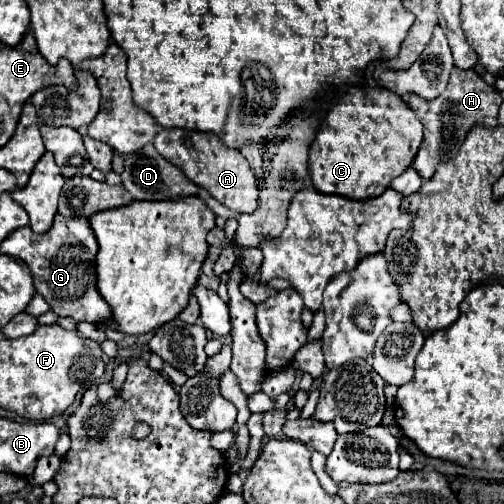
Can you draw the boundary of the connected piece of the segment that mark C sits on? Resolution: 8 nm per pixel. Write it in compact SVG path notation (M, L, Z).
M356 86L356 88L348 90L340 98L340 102L328 112L320 132L316 134L314 142L310 144L310 152L308 152L310 178L316 186L316 190L322 194L338 194L338 196L344 196L350 200L376 198L390 186L394 176L400 176L402 172L406 172L412 166L416 152L422 144L422 130L424 130L422 124L416 120L414 112L410 110L410 106L404 100L398 100L398 96L394 96L392 92L386 92L386 90Z

